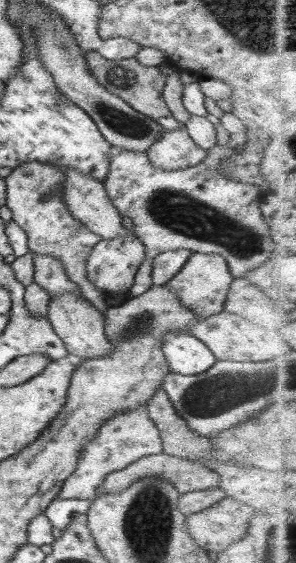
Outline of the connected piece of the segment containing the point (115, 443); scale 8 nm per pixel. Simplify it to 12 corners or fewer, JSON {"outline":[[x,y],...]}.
{"outline":[[146,405],[119,410],[57,497],[92,500],[107,474],[162,453]]}

